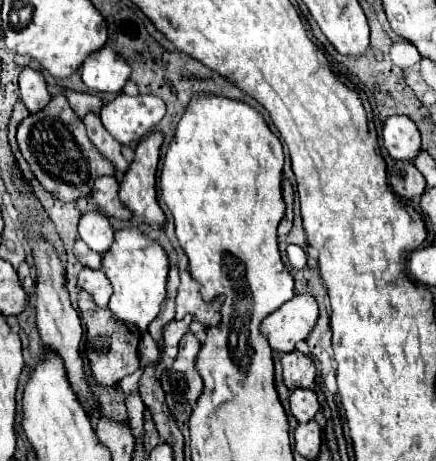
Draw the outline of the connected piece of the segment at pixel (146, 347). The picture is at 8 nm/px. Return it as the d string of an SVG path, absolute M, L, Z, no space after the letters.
M144 333L142 335L142 341L140 341L140 365L144 367L144 363L158 363L158 347L154 343L154 339L150 337L150 333Z

